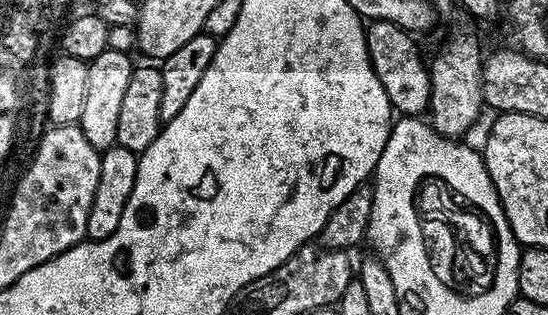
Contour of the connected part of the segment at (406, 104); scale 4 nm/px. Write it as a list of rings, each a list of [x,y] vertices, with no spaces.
[[[374,20],[366,28],[367,32],[367,52],[371,58],[373,69],[377,73],[377,81],[381,81],[381,85],[385,89],[385,93],[389,97],[392,108],[400,116],[403,117],[419,117],[428,110],[431,102],[431,77],[428,68],[425,66],[425,59],[419,56],[419,47],[415,44],[416,36],[412,32],[403,30],[402,27],[389,21]]]

